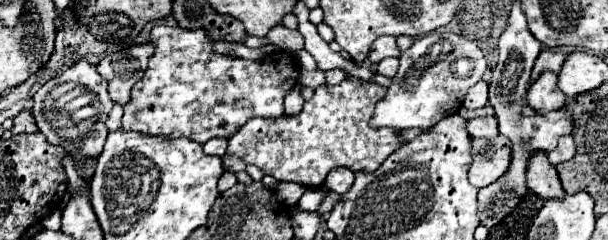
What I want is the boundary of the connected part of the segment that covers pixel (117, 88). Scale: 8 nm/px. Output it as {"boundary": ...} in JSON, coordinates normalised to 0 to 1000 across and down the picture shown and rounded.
{"boundary":[[[247,179],[220,188],[204,213],[174,229],[161,271],[161,304],[178,338],[178,388],[184,421],[204,438],[207,413],[214,413],[214,363],[234,321],[234,296],[240,288],[243,238],[253,221],[253,196]]]}

